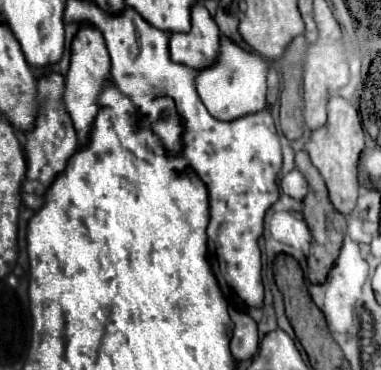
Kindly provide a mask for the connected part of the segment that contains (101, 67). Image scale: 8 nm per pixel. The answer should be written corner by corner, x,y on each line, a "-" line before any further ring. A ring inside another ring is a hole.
81,25
77,35
73,37
71,43
71,63
67,71
67,81
65,81
65,107
73,119
77,137
81,143
85,143
85,135
89,135
89,127
93,125
93,115
97,115
97,95
105,83
105,79
111,79
109,75
109,53
105,47
105,39
101,31
93,25

